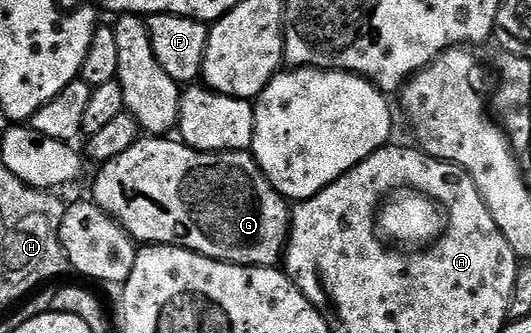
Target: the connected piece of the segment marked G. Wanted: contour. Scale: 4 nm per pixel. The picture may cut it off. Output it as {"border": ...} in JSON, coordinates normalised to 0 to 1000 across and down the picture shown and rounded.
{"border":[[[266,408],[256,429],[230,468],[215,468],[215,480],[194,489],[173,547],[171,604],[190,619],[215,664],[222,667],[237,700],[258,733],[282,739],[333,739],[345,751],[356,751],[367,763],[379,763],[390,775],[401,775],[412,787],[431,787],[443,799],[520,799],[533,778],[535,745],[542,736],[542,685],[550,676],[550,634],[544,598],[531,592],[508,553],[508,541],[490,511],[490,495],[475,471],[467,450],[369,450],[352,438],[345,420],[330,420],[316,408]]]}

